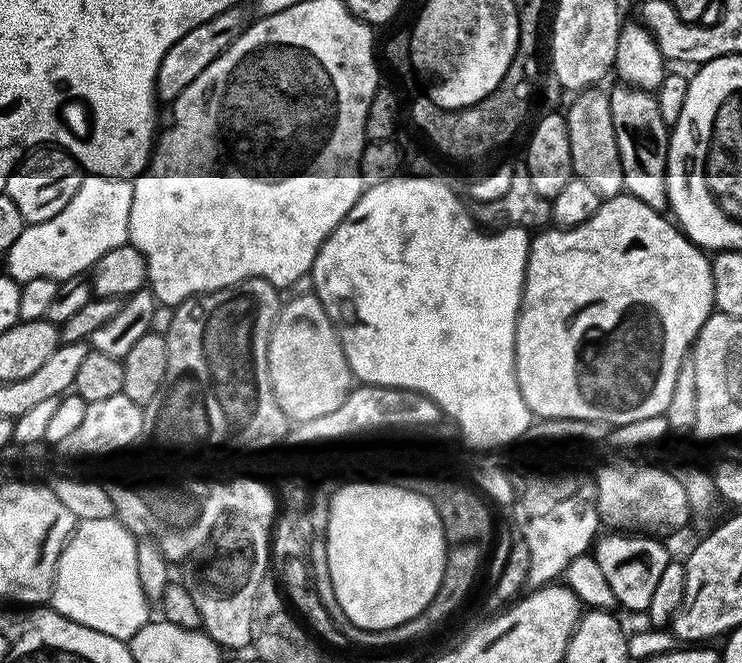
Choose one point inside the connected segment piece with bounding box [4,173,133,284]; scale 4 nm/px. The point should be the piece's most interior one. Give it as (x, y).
(96, 219)

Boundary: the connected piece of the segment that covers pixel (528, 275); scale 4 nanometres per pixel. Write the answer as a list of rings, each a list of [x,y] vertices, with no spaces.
[[[609,196],[594,215],[586,218],[586,222],[573,228],[548,226],[531,237],[524,271],[524,292],[520,296],[520,313],[516,316],[516,381],[533,417],[541,421],[589,420],[592,424],[627,426],[642,422],[642,418],[654,418],[667,413],[670,394],[674,394],[674,382],[678,382],[678,370],[682,362],[689,359],[690,349],[695,344],[702,326],[712,315],[716,299],[712,261],[706,255],[705,249],[692,243],[667,215],[660,215],[664,214],[646,206],[646,202],[633,196]]]

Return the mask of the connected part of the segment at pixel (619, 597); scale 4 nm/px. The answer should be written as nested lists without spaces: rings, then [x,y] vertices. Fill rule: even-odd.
[[[608,534],[601,535],[594,544],[594,555],[598,566],[602,566],[602,574],[606,574],[606,582],[610,582],[610,590],[614,590],[617,605],[628,612],[647,613],[650,598],[654,595],[662,570],[666,570],[670,553],[663,548],[659,539],[647,534]]]

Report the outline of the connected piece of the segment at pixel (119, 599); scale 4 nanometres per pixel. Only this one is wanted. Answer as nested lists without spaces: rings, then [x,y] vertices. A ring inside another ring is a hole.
[[[116,516],[81,519],[58,558],[51,607],[82,626],[90,626],[90,630],[110,634],[110,638],[118,638],[125,642],[131,640],[150,619],[150,601],[142,590],[142,582],[138,582],[137,543],[137,537],[133,536],[130,530],[126,530],[124,523]]]

